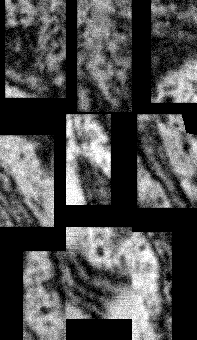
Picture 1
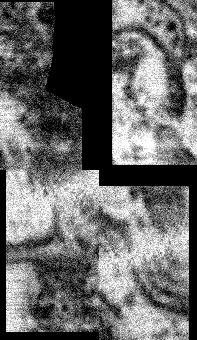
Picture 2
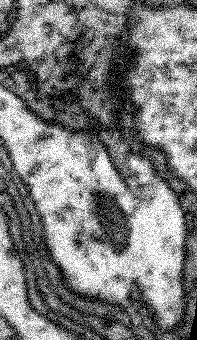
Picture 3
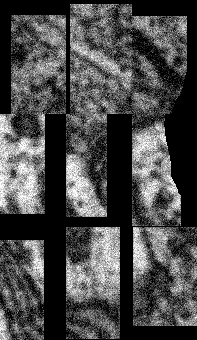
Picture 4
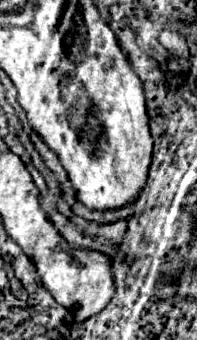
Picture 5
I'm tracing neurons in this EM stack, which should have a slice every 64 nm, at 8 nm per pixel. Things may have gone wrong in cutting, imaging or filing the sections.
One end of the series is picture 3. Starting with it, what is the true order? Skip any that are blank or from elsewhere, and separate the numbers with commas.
3, 1, 4, 2, 5

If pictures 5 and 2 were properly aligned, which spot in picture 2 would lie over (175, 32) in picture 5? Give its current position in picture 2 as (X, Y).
(2, 59)

